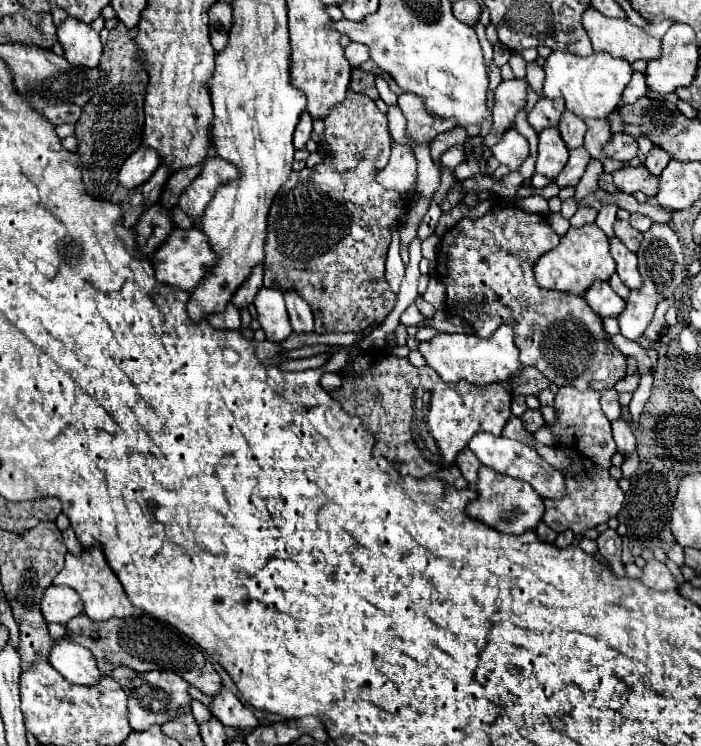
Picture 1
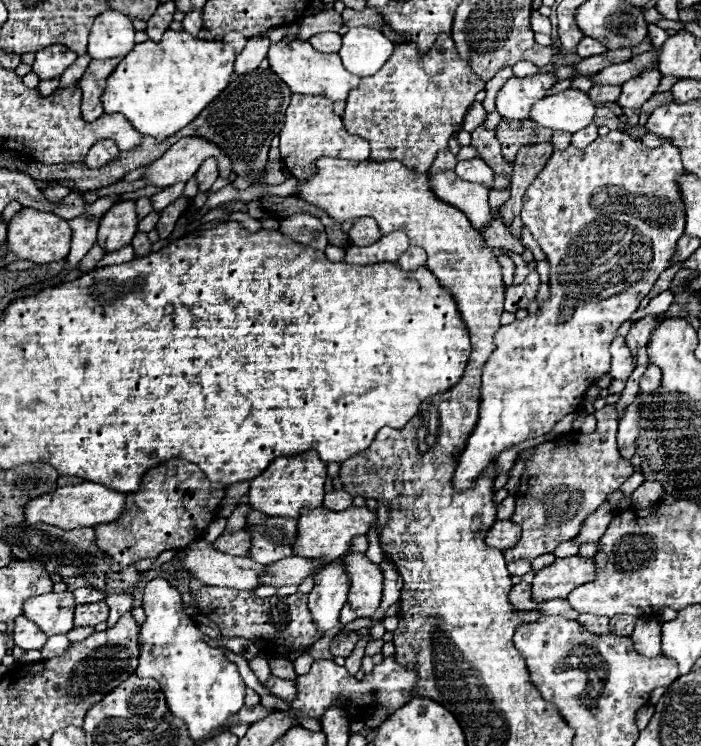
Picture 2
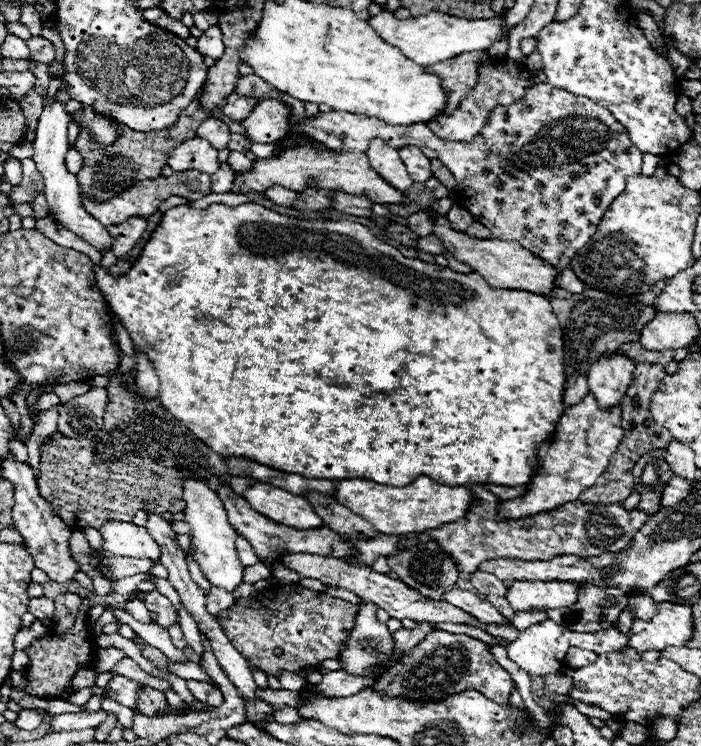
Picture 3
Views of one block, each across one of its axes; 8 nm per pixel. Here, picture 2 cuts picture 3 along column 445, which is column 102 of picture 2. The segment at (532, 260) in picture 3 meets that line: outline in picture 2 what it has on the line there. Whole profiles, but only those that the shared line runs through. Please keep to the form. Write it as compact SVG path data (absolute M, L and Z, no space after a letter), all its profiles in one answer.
M122 200L116 202L102 218L98 226L98 242L106 252L120 250L130 244L130 238L136 234L136 202Z

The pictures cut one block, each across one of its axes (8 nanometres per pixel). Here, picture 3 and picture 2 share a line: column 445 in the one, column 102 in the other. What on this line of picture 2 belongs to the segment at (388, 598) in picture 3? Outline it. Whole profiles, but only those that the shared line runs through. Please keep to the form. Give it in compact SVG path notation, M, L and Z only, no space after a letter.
M106 602L98 604L78 604L74 614L74 626L96 626L108 620L108 606Z

